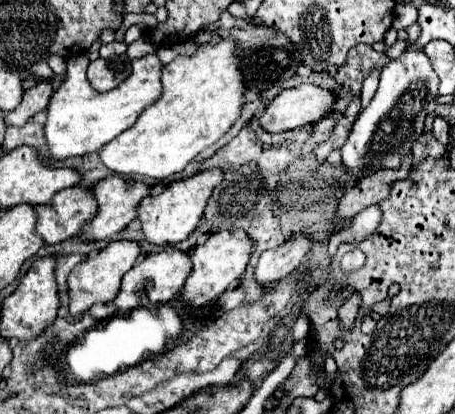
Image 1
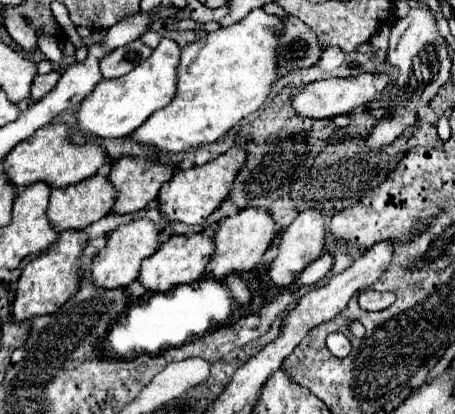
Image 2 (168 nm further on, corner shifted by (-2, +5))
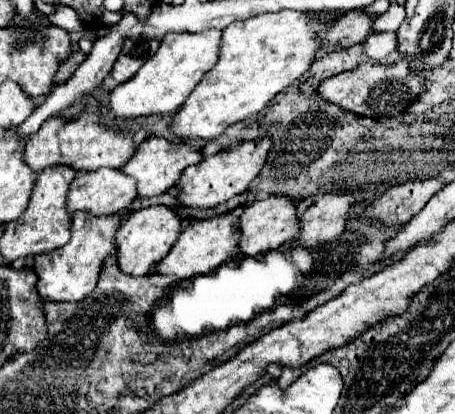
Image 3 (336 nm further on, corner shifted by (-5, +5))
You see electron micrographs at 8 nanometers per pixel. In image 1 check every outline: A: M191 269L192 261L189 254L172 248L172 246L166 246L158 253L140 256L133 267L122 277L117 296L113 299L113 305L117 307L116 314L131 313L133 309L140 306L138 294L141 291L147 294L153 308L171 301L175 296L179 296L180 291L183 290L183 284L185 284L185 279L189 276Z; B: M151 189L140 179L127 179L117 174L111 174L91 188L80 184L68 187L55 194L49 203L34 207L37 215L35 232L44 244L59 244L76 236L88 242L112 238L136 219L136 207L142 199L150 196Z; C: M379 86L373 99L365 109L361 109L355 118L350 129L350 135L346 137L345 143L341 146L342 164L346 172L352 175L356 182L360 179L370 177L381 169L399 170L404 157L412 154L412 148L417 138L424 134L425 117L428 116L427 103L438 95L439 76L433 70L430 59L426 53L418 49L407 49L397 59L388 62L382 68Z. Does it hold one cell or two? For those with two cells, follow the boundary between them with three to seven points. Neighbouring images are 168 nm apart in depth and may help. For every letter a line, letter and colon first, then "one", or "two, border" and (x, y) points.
A: one
B: two, border (91, 188), (97, 205), (95, 214), (82, 225), (79, 231), (80, 235)
C: one

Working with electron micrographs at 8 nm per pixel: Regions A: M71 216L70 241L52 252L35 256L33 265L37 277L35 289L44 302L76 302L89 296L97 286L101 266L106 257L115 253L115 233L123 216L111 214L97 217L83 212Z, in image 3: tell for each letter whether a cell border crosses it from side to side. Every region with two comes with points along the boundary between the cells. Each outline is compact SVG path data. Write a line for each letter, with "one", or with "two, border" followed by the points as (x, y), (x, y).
A: one

